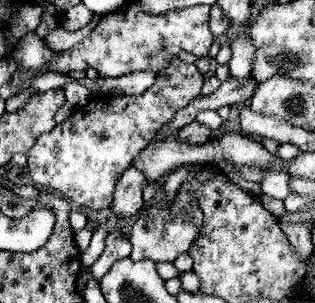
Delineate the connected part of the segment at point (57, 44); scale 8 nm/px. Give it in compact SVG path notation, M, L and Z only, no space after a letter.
M95 16L85 28L81 28L81 30L77 30L77 32L69 32L69 30L65 30L63 26L57 26L57 28L53 28L53 30L43 38L43 42L45 42L53 52L69 50L71 46L79 44L79 42L97 26L97 22L99 22L99 16Z

